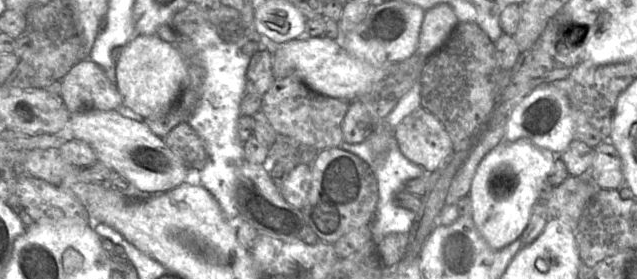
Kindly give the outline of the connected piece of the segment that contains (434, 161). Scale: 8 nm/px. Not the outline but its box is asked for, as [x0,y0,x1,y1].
[393,107,453,173]

